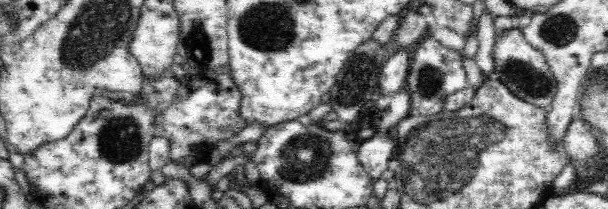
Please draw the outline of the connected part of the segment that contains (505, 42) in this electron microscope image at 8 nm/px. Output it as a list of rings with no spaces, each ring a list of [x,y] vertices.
[[[522,26],[496,36],[493,52],[495,70],[493,78],[508,87],[514,96],[535,104],[540,108],[550,108],[557,91],[557,83],[542,52],[532,47],[522,35]]]

